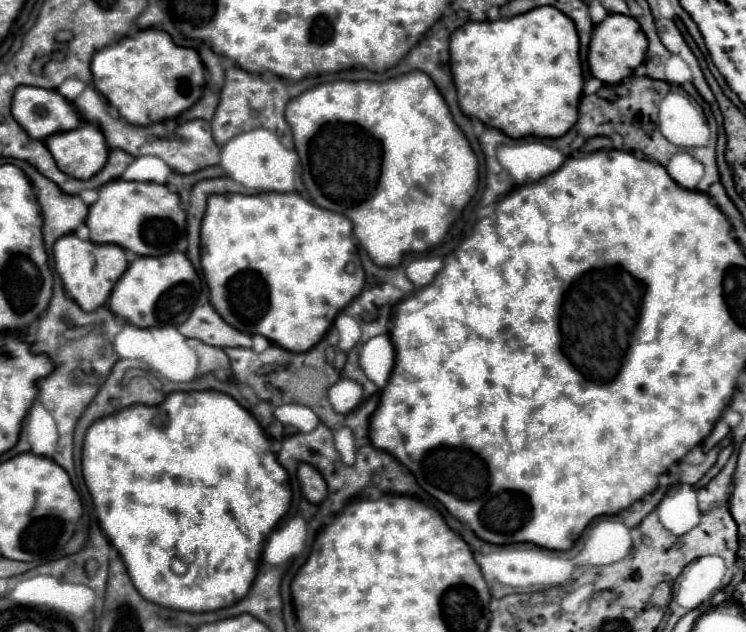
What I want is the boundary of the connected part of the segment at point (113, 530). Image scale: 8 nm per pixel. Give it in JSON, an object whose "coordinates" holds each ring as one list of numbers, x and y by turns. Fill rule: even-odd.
{"coordinates":[[202,390,202,392,170,392,164,398,164,404,158,406,146,406,146,404,134,404,120,412,108,414,104,418,98,418,86,432,84,438,84,450,82,450,82,472,84,482,92,494,96,516,100,520,100,526,104,534,110,538,112,546,120,552,128,576,134,582,136,590,150,602,174,608,174,610,186,610,186,612,212,612,220,610,224,606,232,606,232,602,238,602,248,594,248,586,252,586,252,578,256,578,256,570,260,566,262,548,270,532,276,528,280,518,288,512,292,490,286,468,282,468,276,460,276,454,270,448,270,438,266,436,264,428,256,422,256,418,240,406,230,394,216,392,216,390],[178,556,188,564,188,572,184,576,176,576,170,568,170,560]]}

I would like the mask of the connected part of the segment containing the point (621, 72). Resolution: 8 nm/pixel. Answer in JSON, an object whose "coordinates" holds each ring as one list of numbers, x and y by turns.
{"coordinates":[[608,14,600,26,594,28,590,50,588,50,588,64,590,72,600,78,604,84,616,84,628,78,642,62,648,50,646,34,640,30,640,24,634,18,624,14]]}

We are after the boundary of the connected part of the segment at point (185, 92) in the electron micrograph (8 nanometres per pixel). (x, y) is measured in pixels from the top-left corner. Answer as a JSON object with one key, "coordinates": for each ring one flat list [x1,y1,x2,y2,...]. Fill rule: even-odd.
{"coordinates":[[158,28,138,30,134,38,98,50,92,58,94,86,118,108,120,116,130,124,148,126,168,118,176,118,198,102,204,88,204,64,192,48,174,44,172,36]]}

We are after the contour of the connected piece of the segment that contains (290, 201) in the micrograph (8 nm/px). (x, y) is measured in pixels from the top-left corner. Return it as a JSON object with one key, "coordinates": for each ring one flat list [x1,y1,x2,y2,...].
{"coordinates":[[260,192,254,196,212,194,202,220,200,252,202,272,216,312,234,328,262,334,292,352,306,352,320,342,336,314,364,286,364,268,352,238,352,222,344,214,316,206,298,192]]}

